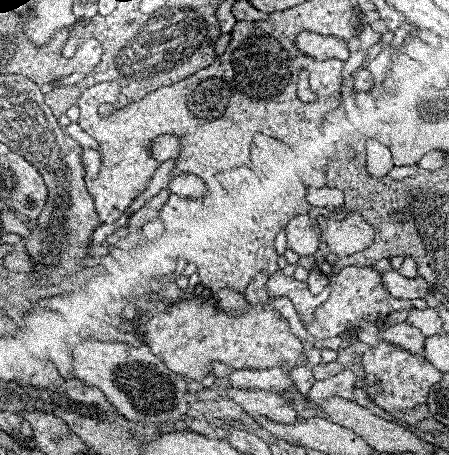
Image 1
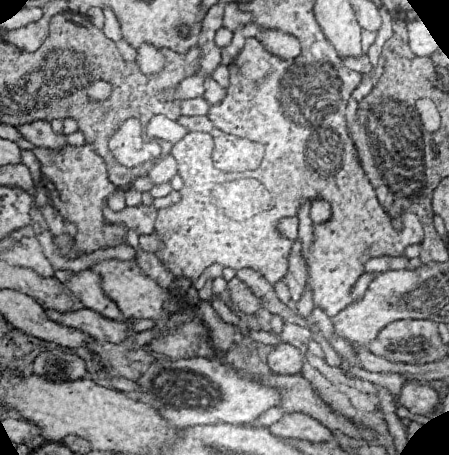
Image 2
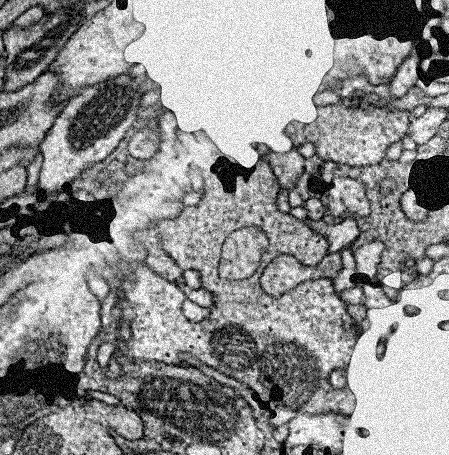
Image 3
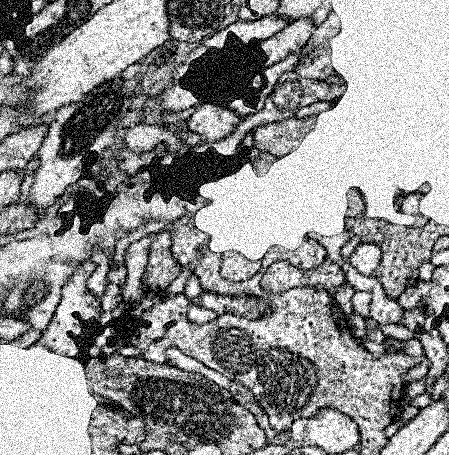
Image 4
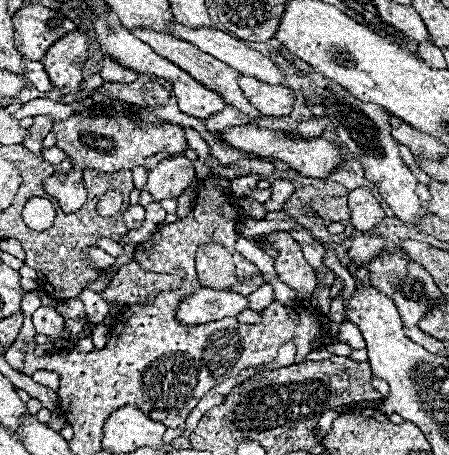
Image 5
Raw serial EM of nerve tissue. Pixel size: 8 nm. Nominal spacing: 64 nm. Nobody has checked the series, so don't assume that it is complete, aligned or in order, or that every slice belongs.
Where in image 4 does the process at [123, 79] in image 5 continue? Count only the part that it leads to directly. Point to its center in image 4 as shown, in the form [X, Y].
[319, 64]

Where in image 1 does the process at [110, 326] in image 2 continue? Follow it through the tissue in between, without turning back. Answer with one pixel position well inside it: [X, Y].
[257, 401]

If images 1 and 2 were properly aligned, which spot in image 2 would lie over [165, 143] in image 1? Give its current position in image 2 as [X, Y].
[327, 214]

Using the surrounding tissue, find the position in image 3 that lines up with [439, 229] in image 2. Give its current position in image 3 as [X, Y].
[103, 395]

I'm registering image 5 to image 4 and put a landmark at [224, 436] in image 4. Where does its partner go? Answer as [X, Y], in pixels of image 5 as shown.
[231, 438]

